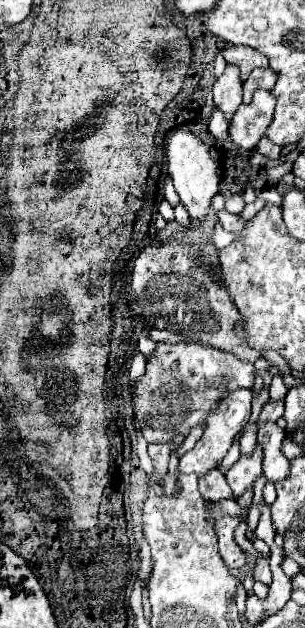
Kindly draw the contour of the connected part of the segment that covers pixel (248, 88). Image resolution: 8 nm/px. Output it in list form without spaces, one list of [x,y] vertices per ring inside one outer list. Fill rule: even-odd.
[[[257,68],[251,72],[251,76],[243,82],[243,102],[249,104],[251,102],[251,96],[257,88],[265,88],[265,90],[271,90],[273,84],[277,80],[277,74],[271,72],[269,68]]]

